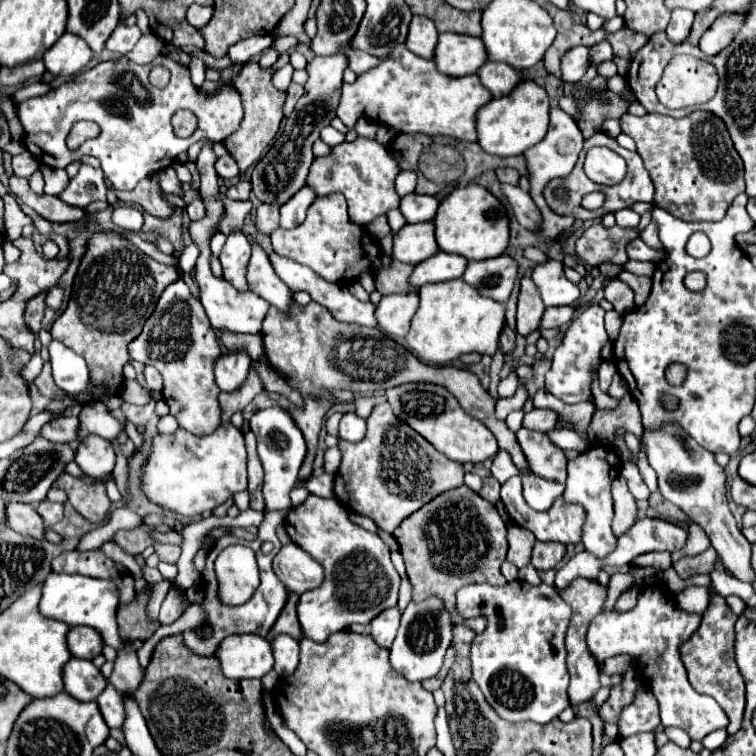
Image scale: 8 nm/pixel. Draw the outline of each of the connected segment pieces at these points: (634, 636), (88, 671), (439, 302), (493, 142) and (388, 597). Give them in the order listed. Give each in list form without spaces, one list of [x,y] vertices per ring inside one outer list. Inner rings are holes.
[[[648,585],[634,609],[626,613],[606,611],[596,615],[586,633],[586,643],[596,661],[616,655],[632,655],[638,661],[642,677],[650,683],[650,691],[660,703],[660,717],[664,727],[680,727],[690,739],[702,741],[708,733],[728,727],[728,717],[722,707],[708,695],[696,693],[688,683],[686,669],[680,661],[680,645],[700,627],[700,615],[680,611],[676,599],[662,585]]]
[[[72,657],[64,665],[64,691],[76,701],[94,701],[106,687],[106,679],[92,661]]]
[[[452,279],[444,283],[424,285],[418,291],[420,307],[412,319],[406,343],[410,351],[428,365],[446,365],[456,361],[464,353],[488,353],[494,355],[498,347],[498,335],[504,327],[504,305],[488,297],[482,297],[464,279]]]
[[[524,79],[506,97],[492,99],[484,107],[480,107],[480,111],[476,113],[478,145],[490,155],[522,155],[528,147],[544,139],[548,129],[548,111],[550,107],[546,91],[538,87],[534,81]]]
[[[310,495],[300,507],[294,507],[288,513],[284,527],[290,535],[290,539],[298,547],[302,547],[306,553],[310,553],[324,567],[324,583],[318,589],[302,593],[300,601],[298,601],[298,619],[300,619],[304,637],[308,637],[316,643],[322,643],[332,633],[342,631],[352,623],[370,623],[378,613],[396,605],[400,577],[392,565],[388,547],[376,533],[370,533],[370,531],[354,525],[348,519],[348,511],[336,499]]]

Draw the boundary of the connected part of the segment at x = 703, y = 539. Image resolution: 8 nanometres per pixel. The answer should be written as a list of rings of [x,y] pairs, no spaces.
[[[690,525],[688,531],[690,531],[690,537],[688,537],[686,547],[680,549],[680,551],[676,551],[676,553],[672,553],[672,561],[678,561],[684,555],[698,555],[700,551],[706,551],[706,547],[710,545],[708,535],[698,525]]]

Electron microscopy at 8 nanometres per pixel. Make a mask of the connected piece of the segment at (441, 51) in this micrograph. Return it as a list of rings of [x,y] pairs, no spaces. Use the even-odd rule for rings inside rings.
[[[440,33],[434,51],[436,69],[448,77],[464,77],[476,73],[488,61],[480,37]]]

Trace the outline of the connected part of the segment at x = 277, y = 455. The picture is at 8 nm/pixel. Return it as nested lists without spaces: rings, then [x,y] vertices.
[[[270,407],[270,409],[256,411],[250,417],[250,429],[258,437],[258,455],[260,455],[262,467],[264,467],[262,493],[264,493],[266,509],[291,507],[288,493],[296,485],[296,475],[298,475],[298,469],[300,469],[304,455],[306,455],[306,443],[304,443],[300,429],[296,427],[296,423],[288,415],[288,411],[284,411],[282,407]]]

